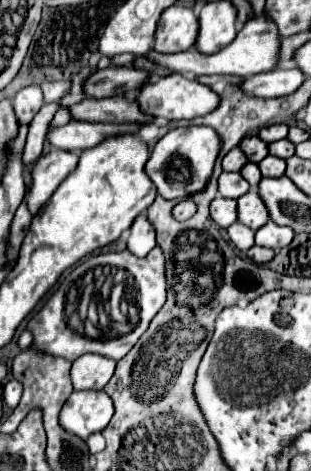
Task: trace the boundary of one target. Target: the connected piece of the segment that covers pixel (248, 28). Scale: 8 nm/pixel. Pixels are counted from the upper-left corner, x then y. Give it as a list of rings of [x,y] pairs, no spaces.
[[[255,17],[251,21],[245,23],[245,27],[239,31],[239,35],[235,37],[235,41],[231,41],[227,47],[223,47],[219,53],[215,55],[201,55],[197,49],[187,49],[181,53],[157,53],[157,51],[149,51],[145,55],[145,59],[149,59],[155,65],[161,65],[173,73],[181,73],[181,75],[237,75],[237,77],[249,77],[249,75],[257,75],[269,69],[275,69],[277,65],[277,51],[279,51],[279,35],[277,35],[277,27],[275,23],[267,17]]]

